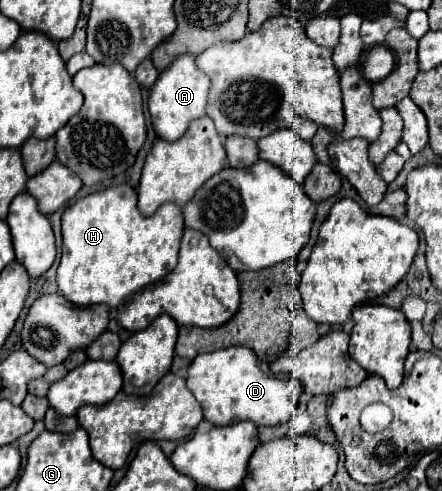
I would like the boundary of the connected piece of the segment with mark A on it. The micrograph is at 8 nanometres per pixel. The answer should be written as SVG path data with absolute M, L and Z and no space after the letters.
M190 54L176 58L164 72L160 72L158 82L150 88L148 110L150 110L152 126L156 134L166 142L180 140L190 128L190 122L206 116L208 92L210 92L210 78L206 78L206 74L202 74L196 68L194 58Z

